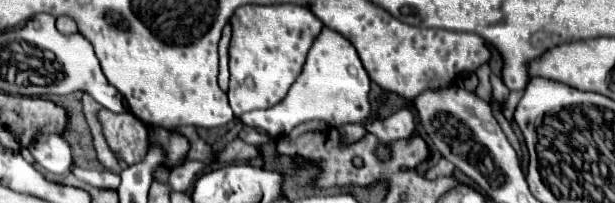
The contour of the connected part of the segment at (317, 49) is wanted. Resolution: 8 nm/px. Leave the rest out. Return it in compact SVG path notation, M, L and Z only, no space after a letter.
M323 28L319 38L313 42L307 54L307 62L303 66L301 76L291 86L289 94L283 102L267 110L254 110L244 113L240 120L248 127L256 128L273 138L289 134L301 122L307 120L323 120L329 126L341 128L345 124L361 124L365 130L379 140L379 158L385 160L389 156L389 146L395 140L408 138L415 129L414 115L409 108L402 108L385 119L371 114L369 102L369 76L353 48L353 44L331 28Z

